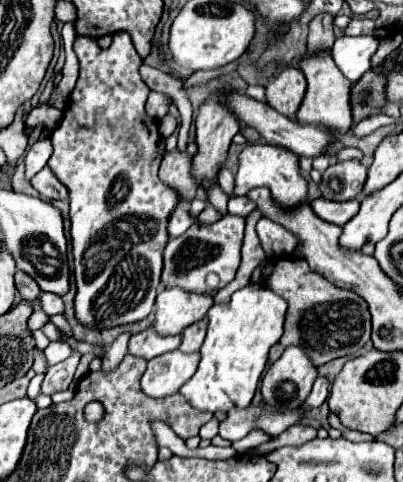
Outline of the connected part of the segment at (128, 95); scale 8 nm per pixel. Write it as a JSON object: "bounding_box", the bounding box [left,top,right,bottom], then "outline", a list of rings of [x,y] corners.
{"bounding_box":[49,33,179,329],"outline":[[[115,33],[109,49],[101,49],[91,37],[75,39],[75,53],[79,57],[79,79],[69,95],[69,105],[63,121],[51,131],[53,155],[49,159],[51,171],[69,189],[71,199],[71,237],[75,261],[75,315],[83,325],[109,329],[145,319],[157,297],[157,287],[163,269],[163,249],[169,241],[167,223],[179,203],[179,193],[157,177],[163,159],[161,135],[157,121],[145,113],[149,87],[139,75],[141,59],[127,33]]]}

